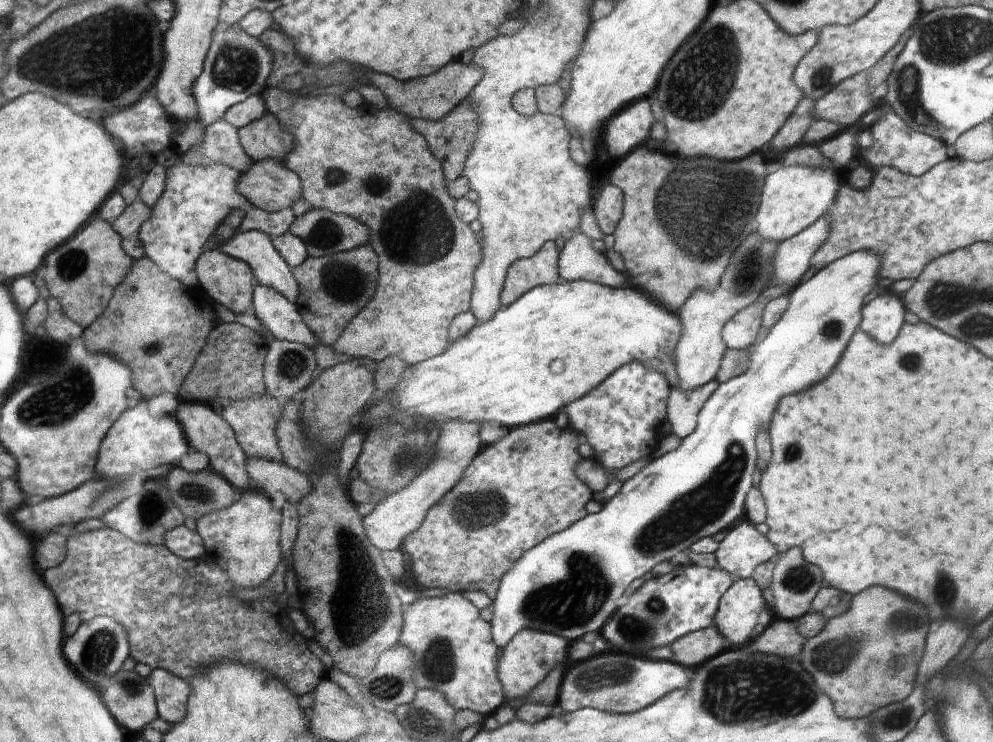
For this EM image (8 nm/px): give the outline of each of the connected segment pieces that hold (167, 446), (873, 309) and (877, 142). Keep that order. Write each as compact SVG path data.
M143 398L134 408L125 410L121 418L118 419L118 424L114 424L113 428L114 430L109 432L101 446L98 465L100 475L110 475L115 479L127 480L131 476L140 475L144 470L154 470L160 466L172 468L179 466L180 460L193 450L184 425L178 417L166 415L162 418L156 418L152 416L149 409L149 399L146 398Z
M886 292L878 294L862 308L862 331L880 344L889 345L904 326L904 306L900 298Z
M884 104L881 107L884 109L883 115L871 126L872 146L862 150L868 164L875 168L892 167L907 175L919 177L949 158L946 153L948 146L944 142L911 129L897 112Z

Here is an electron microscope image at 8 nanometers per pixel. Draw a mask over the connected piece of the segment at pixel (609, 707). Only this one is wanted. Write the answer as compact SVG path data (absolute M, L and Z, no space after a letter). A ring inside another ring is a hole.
M596 652L590 658L567 664L556 704L559 704L565 713L590 706L591 709L630 714L646 708L652 702L657 702L669 692L689 687L690 682L690 676L684 670L684 666L678 666L678 663L672 660Z

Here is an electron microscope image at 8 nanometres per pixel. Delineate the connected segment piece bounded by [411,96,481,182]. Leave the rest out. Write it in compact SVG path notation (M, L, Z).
M470 96L458 103L452 111L440 120L411 120L412 128L425 136L434 156L444 165L445 179L452 182L460 178L465 172L465 162L469 152L473 150L473 144L477 142L477 132L481 131L481 117L477 113Z

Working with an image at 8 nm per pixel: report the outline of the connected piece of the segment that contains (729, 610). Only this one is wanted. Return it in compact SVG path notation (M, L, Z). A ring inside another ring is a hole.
M752 577L737 581L738 584L726 592L726 600L722 600L722 608L718 607L718 620L714 622L719 632L730 640L732 647L748 640L758 622L758 614L764 608L764 598L757 581Z

